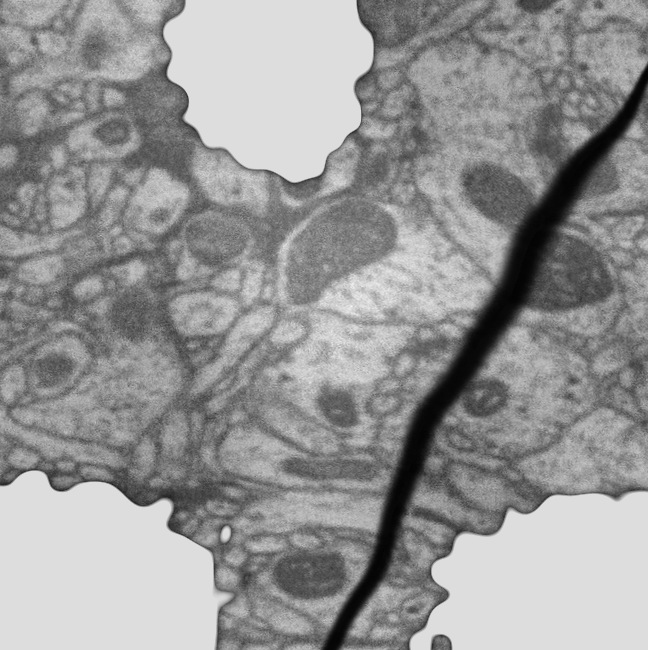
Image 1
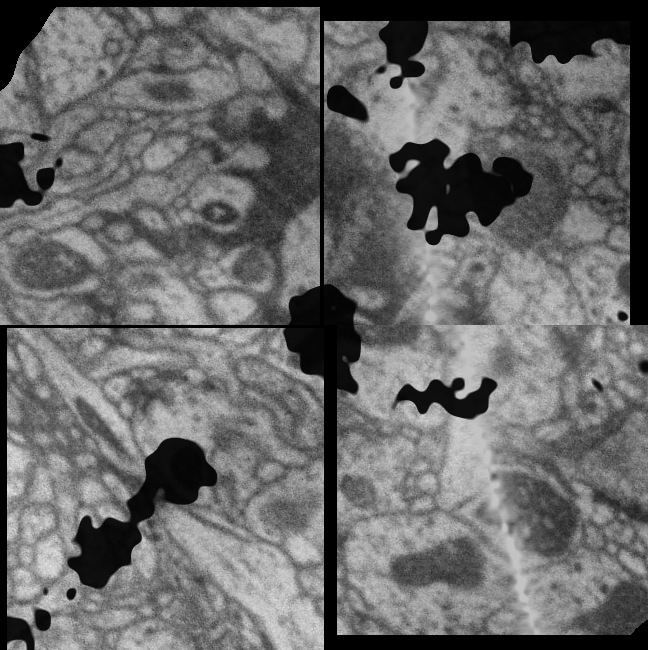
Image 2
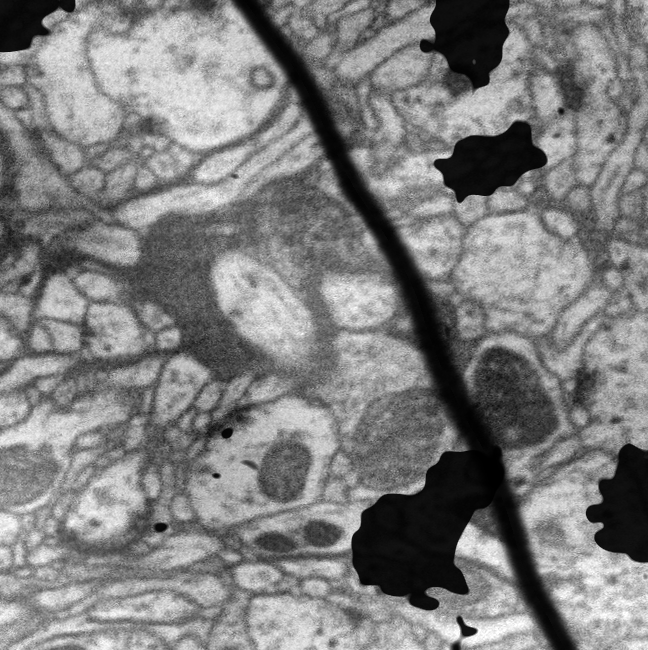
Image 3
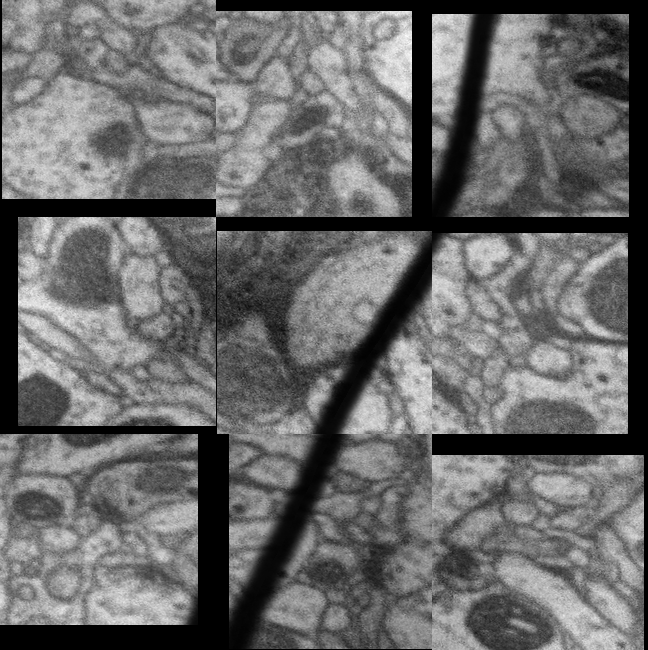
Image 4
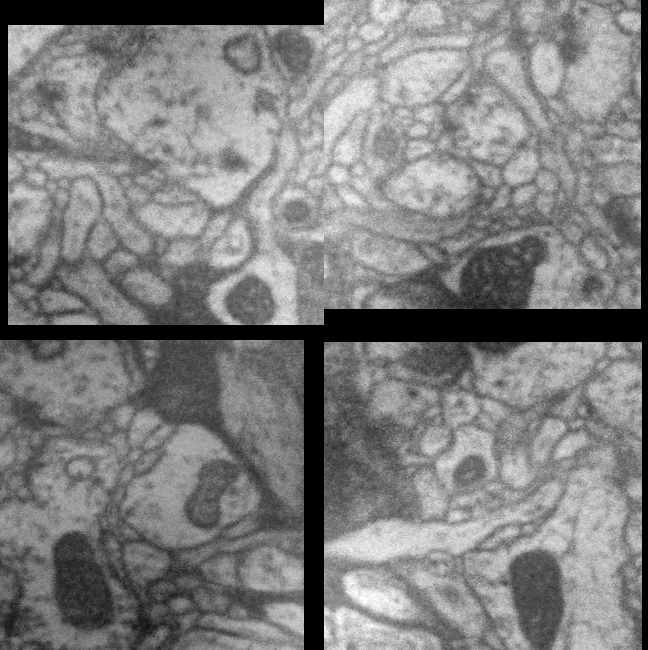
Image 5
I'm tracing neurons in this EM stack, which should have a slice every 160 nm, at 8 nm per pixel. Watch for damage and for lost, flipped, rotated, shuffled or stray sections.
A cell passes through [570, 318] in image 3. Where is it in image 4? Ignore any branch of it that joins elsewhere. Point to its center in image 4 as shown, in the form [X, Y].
[44, 228]

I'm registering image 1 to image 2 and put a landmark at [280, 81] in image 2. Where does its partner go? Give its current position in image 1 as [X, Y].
[112, 84]

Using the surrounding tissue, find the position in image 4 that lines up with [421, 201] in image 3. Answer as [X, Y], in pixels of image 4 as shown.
[179, 75]

